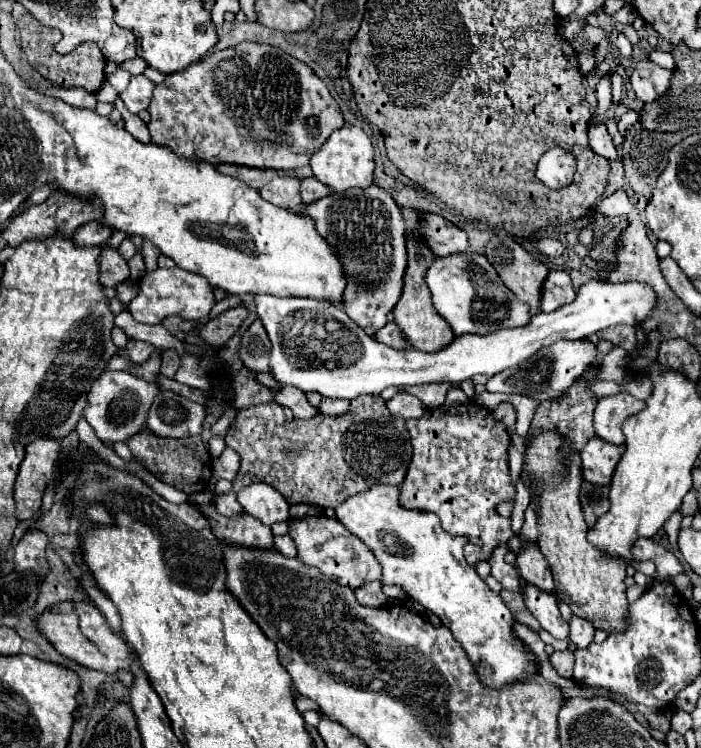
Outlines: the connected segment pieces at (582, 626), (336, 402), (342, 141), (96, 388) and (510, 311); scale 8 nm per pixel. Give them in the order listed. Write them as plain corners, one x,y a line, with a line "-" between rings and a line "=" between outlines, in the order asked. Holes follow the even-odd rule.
573,617
569,625
571,625
571,633
569,633
569,639
575,643
575,647
583,649
583,647
587,647
587,645
593,641
593,633
595,633
595,627
593,627
589,621
=
323,397
323,401
319,403
319,411
325,413
325,415
341,415
341,413
349,411
349,401
347,399
=
345,125
337,129
327,139
327,143
311,157
311,169
313,175
335,193
343,193
351,187
369,187
373,183
373,169
375,169
371,139
363,129
=
103,371
103,375
91,385
83,417
95,429
101,441
127,441
145,429
149,407
153,405
155,397
159,397
159,393
161,389
155,383
139,379
127,371
=
455,253
449,257
435,257
427,269
425,281
433,295
433,305
439,315
447,319
455,335
479,333
487,335
499,329
511,329
527,325
531,315
525,303
519,303
515,295
501,283
495,267
491,267
485,255
-
471,259
471,261
469,261

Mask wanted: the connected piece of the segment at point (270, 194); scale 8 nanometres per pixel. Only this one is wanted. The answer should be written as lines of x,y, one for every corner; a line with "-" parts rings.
279,175
271,183
267,183
261,191
261,197
277,207
285,207
291,211
301,209
301,193
299,193
299,179
293,175

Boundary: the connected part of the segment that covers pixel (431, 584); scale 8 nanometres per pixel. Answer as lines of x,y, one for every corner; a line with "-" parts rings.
373,485
369,491
347,497
335,507
335,515
373,551
383,567
383,585
401,587
451,629
477,665
477,675
483,677
483,683
503,687
535,673
533,655
523,649
523,643
511,631
511,611
501,595
493,593
477,575
475,567
465,563
463,547
467,541
445,533
435,513
401,507
397,485

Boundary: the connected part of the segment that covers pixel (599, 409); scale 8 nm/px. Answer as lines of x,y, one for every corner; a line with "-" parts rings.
619,393
619,395
611,395
611,397
601,397
597,401
595,407
595,433
597,437
615,443
615,445
623,445
625,437
621,433
621,425
629,415
639,413
645,407
645,401
635,399
629,393

